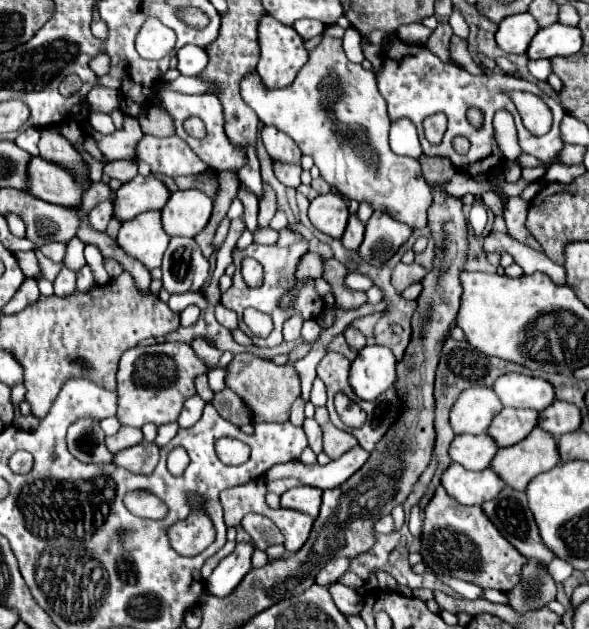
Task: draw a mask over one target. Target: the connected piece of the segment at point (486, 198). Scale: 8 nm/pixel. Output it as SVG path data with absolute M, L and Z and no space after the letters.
M486 192L482 195L482 201L488 206L495 216L503 214L503 202L502 200L493 192Z

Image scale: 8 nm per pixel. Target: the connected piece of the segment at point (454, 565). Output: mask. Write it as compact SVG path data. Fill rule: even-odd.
M442 486L436 488L432 500L424 508L422 528L422 560L436 576L454 576L472 582L480 588L496 588L500 592L512 590L520 582L526 556L514 550L496 526L486 518L480 506L462 506L452 500Z

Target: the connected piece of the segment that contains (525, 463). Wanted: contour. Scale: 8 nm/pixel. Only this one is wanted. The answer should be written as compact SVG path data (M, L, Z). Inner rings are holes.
M534 428L522 442L510 448L498 448L490 468L508 488L526 490L528 482L558 464L556 440L552 434Z

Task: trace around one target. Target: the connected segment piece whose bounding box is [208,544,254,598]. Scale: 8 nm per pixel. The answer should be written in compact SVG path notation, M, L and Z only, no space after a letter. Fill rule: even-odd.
M238 544L236 550L226 556L210 574L208 578L208 588L214 596L226 598L228 594L232 594L232 590L240 584L240 580L248 574L250 566L250 556L252 556L254 548L250 544Z

